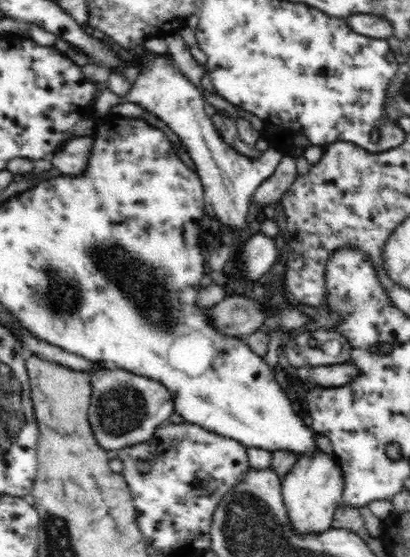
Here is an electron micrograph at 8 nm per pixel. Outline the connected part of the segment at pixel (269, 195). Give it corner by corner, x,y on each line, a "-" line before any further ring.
285,154
275,172
255,190
252,202
259,208
267,208
272,206
272,203
280,201
299,176
296,174
296,167
296,160
289,154

